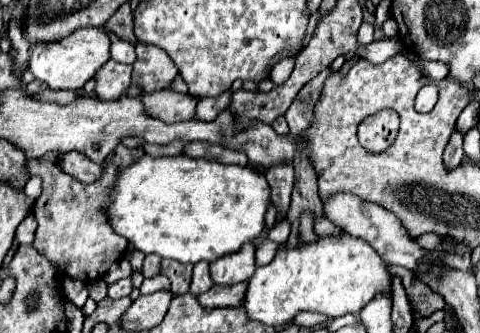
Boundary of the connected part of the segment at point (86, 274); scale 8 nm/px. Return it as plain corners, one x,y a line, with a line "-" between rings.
117,145
115,158
107,163
99,181
87,185
67,175
59,167
59,153
47,153
39,159
29,159
29,175
39,175
43,179
43,193
33,203
33,215
39,223
33,247
43,253
57,269
61,269
71,279
79,279
83,283
93,283
101,279
107,269
119,261
127,249
127,241
121,235
111,231
111,225
105,221
103,203
107,201
107,191
111,191
111,183
115,181
115,169
127,167
143,155
143,149
127,149
125,145

